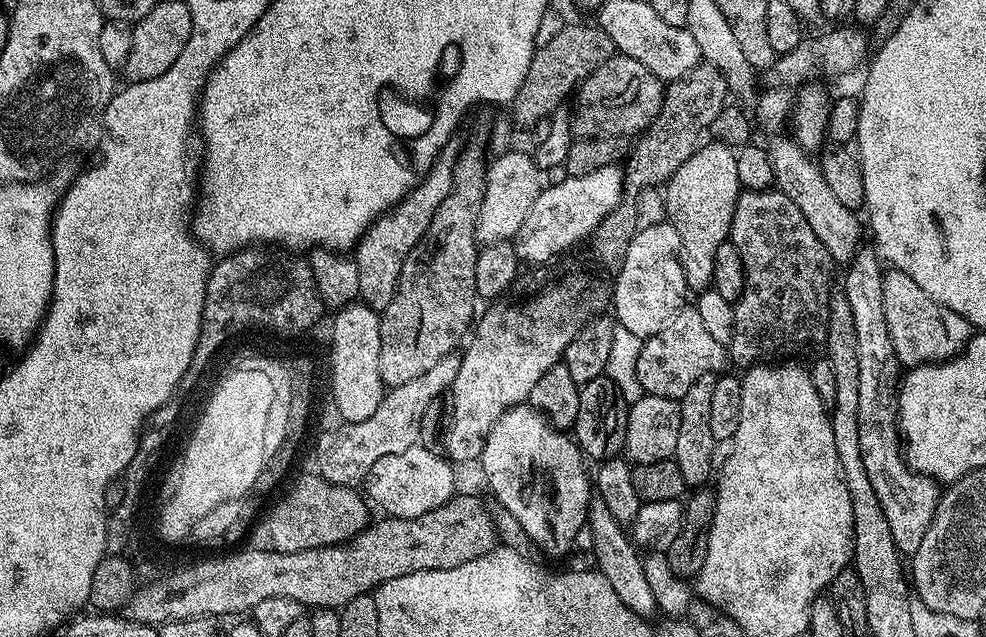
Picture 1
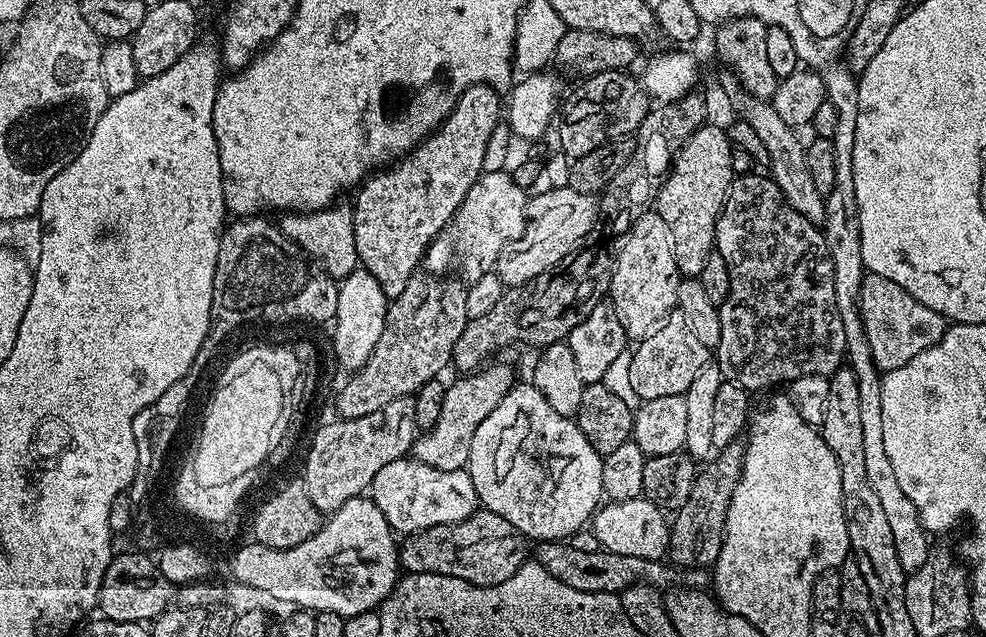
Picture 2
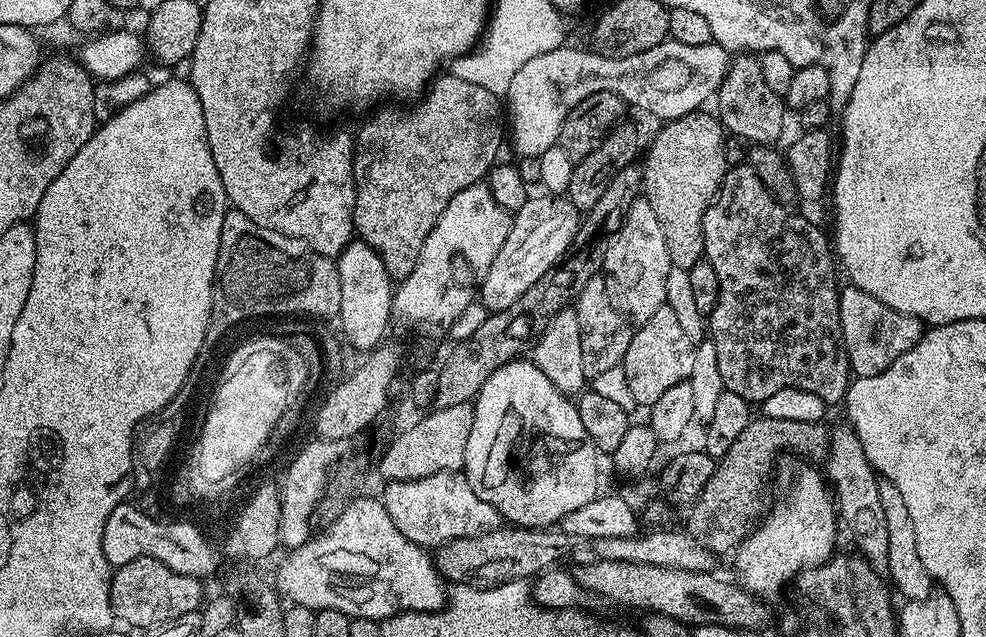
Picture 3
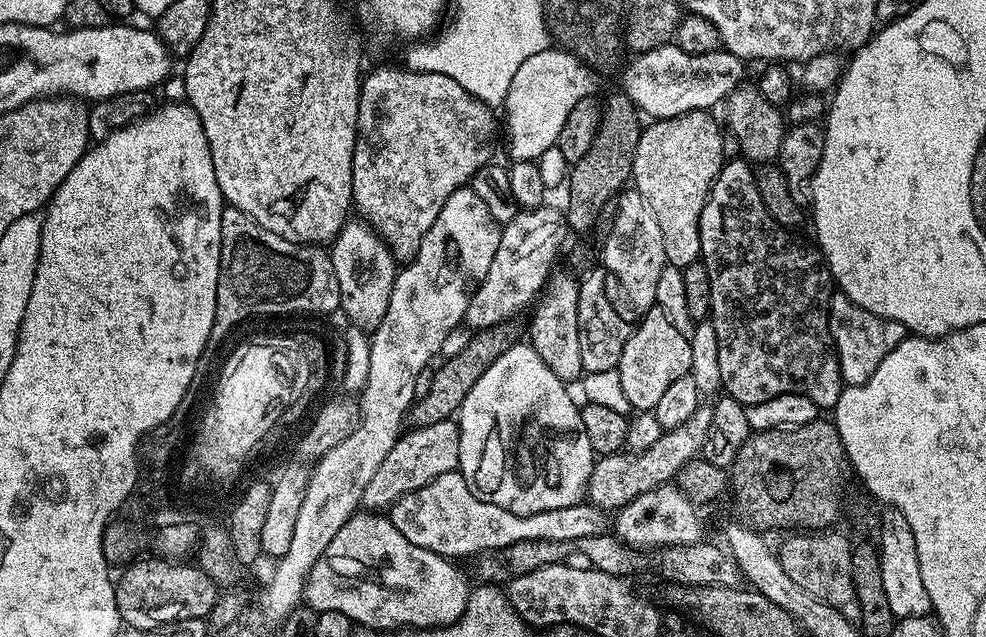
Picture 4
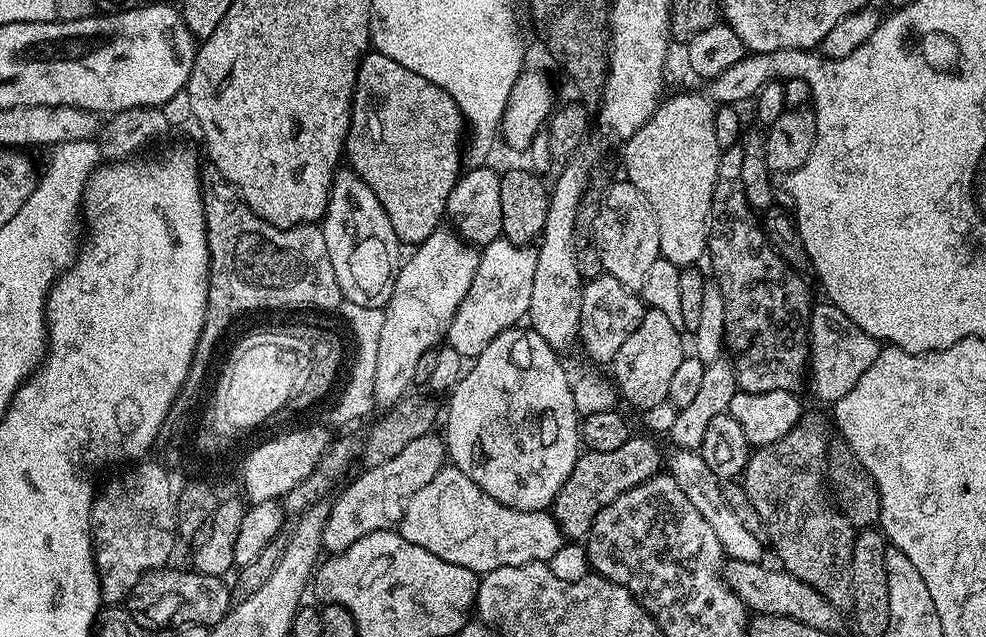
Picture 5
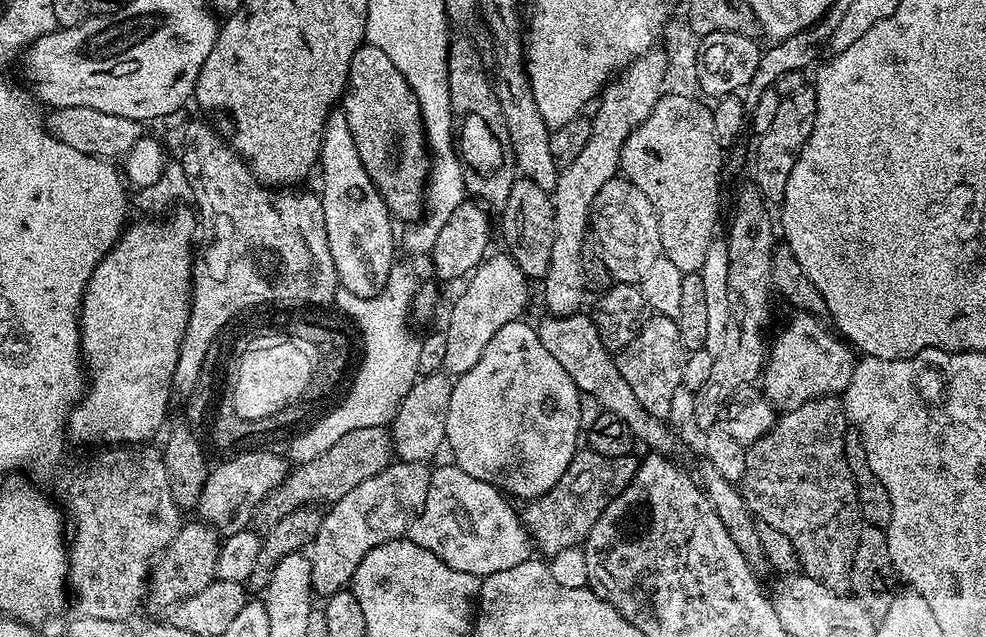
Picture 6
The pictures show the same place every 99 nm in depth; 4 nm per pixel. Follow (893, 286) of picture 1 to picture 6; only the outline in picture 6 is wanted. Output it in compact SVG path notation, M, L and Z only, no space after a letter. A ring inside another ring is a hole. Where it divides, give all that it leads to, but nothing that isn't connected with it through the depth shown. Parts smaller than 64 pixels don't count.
M801 311L777 334L776 341L773 344L771 341L770 347L767 349L766 363L762 373L764 397L772 404L773 408L781 413L798 410L798 406L802 406L814 398L839 397L846 390L846 386L850 386L850 378L856 369L857 359L857 353L852 345L837 335L823 319L817 319L810 313Z

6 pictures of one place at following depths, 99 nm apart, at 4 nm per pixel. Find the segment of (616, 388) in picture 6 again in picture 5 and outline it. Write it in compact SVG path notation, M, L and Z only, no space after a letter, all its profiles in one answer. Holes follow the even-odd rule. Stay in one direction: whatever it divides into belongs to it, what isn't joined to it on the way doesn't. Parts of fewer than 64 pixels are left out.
M673 447L671 451L672 453L669 456L667 453L666 456L667 475L672 476L674 482L678 482L682 494L686 494L686 498L690 498L690 502L698 510L698 514L702 514L702 518L706 518L706 523L714 529L714 534L718 534L718 542L722 542L725 557L728 560L761 563L765 559L766 544L754 538L741 525L741 520L737 519L734 509L726 502L720 477L714 474L714 470L710 470L710 466L706 466L706 458L702 458L699 451L691 448Z

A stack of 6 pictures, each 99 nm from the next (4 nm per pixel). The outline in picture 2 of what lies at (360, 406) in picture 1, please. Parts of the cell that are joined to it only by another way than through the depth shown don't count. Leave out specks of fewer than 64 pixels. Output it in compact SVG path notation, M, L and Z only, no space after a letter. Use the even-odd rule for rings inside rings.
M356 267L349 276L339 281L338 310L331 325L332 348L336 351L336 360L347 370L361 368L374 354L374 346L378 346L378 338L382 338L382 326L386 326L386 314L390 301L382 294L382 286L378 286L374 276L362 267Z

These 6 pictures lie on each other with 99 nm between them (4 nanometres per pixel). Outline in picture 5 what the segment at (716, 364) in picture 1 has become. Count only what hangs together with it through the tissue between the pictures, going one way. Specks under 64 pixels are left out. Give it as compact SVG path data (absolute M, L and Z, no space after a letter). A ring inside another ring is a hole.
M648 308L640 319L640 325L633 330L630 338L626 338L626 342L622 342L622 350L618 350L612 359L610 371L616 375L615 387L619 395L623 399L625 396L637 410L658 406L658 402L668 398L672 375L677 372L686 355L684 340L680 335L681 329L676 328L666 314Z

